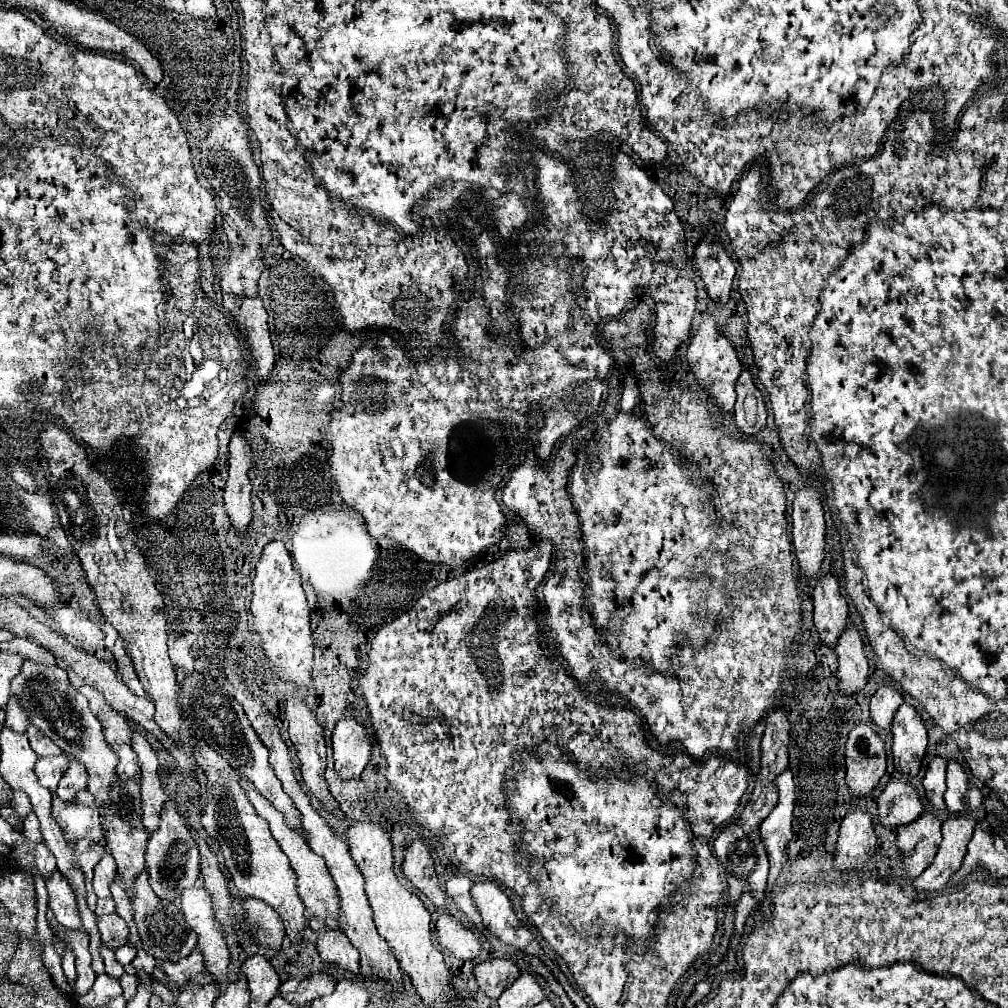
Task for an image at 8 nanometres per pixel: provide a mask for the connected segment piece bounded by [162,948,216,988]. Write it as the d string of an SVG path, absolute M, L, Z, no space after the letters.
M194 948L190 956L178 960L178 962L162 962L162 970L174 984L174 988L182 988L182 984L188 984L190 980L200 982L200 984L210 984L216 982L214 976L206 970L204 958L200 948Z

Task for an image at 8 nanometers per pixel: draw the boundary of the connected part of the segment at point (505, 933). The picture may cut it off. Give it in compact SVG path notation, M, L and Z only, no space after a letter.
M492 880L476 882L472 892L474 892L474 902L478 904L478 910L482 912L484 924L502 942L512 944L512 946L524 950L526 954L534 954L540 958L540 952L542 952L540 942L534 938L530 928L526 928L522 924L522 920L518 918L518 914L512 908L508 894L502 892L502 888L496 882L492 882Z

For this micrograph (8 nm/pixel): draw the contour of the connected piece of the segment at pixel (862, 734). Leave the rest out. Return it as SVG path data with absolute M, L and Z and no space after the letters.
M856 724L846 742L846 782L858 798L872 792L886 772L886 748L870 724Z

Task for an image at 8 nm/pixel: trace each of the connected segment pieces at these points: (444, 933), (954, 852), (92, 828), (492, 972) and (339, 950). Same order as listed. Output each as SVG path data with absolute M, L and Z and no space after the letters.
M442 914L436 920L436 936L442 948L452 952L460 960L474 960L482 954L480 938L452 914Z
M966 816L948 818L942 824L942 844L934 862L914 880L916 890L936 892L946 886L946 882L958 872L966 856L966 844L972 838L976 820Z
M80 790L74 800L60 800L54 794L52 816L58 822L58 826L62 828L66 840L70 840L70 844L74 846L78 866L82 868L82 872L86 876L86 902L88 902L90 910L95 910L96 894L94 894L94 888L92 888L92 876L94 876L94 866L98 864L98 860L102 858L102 852L106 850L104 848L106 840L104 840L104 832L102 832L102 824L100 824L100 812L94 804L94 796L88 790Z
M496 958L496 960L486 960L478 964L474 968L474 974L484 994L490 998L498 998L520 976L520 968L512 960Z
M318 916L310 918L310 928L318 934L316 946L318 946L318 952L324 962L350 970L354 974L360 972L358 950L350 944L350 940L346 938L346 934L342 930L328 928L324 920L318 920Z

